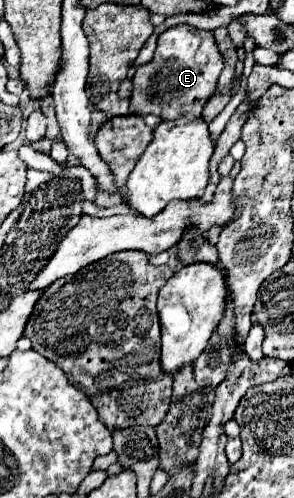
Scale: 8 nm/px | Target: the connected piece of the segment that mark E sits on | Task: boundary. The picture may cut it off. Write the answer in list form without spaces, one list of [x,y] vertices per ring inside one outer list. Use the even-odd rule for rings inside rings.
[[[188,24],[172,26],[158,36],[152,62],[140,66],[132,78],[134,90],[130,96],[130,112],[156,114],[162,120],[180,118],[184,114],[200,116],[204,104],[214,94],[222,68],[224,56],[210,30],[198,30]]]

